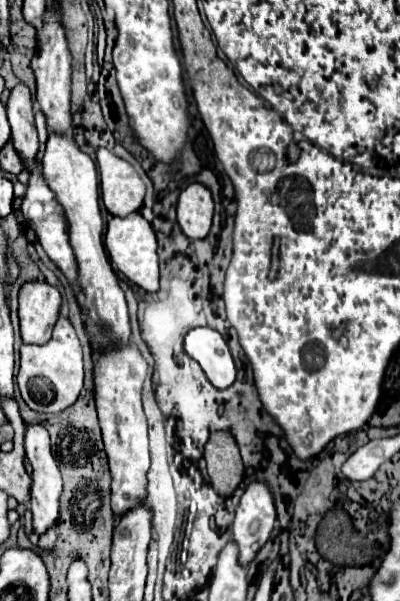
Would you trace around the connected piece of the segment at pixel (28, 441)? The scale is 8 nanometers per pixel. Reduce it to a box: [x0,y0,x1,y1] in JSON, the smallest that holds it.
[24,425,62,537]

